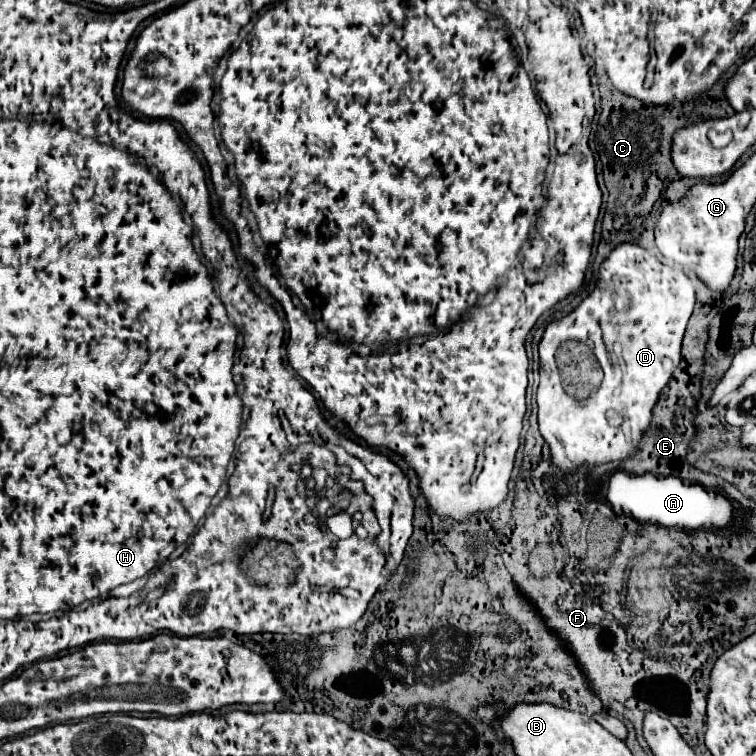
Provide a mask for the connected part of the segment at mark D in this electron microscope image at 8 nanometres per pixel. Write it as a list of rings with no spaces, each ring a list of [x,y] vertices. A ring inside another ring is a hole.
[[[622,243],[602,263],[596,289],[578,309],[546,327],[540,341],[540,385],[536,403],[540,435],[550,447],[552,463],[558,469],[578,473],[586,465],[624,461],[638,453],[642,435],[652,423],[652,409],[680,365],[680,345],[692,309],[694,285],[682,269],[660,263],[634,243]],[[612,303],[616,305],[614,309],[618,309],[616,313],[612,311]],[[570,339],[594,349],[594,357],[602,365],[604,381],[594,397],[596,403],[578,403],[558,385],[554,355],[558,347]]]

